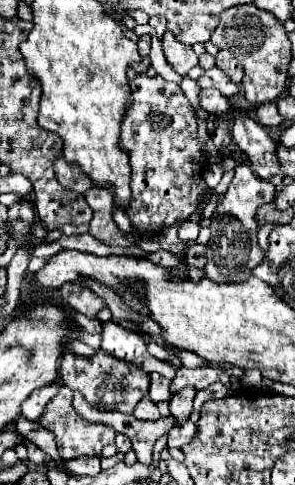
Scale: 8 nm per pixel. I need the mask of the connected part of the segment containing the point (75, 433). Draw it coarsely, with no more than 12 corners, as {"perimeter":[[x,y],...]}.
{"perimeter":[[61,386],[39,424],[55,434],[63,460],[99,456],[115,430],[83,422]]}

